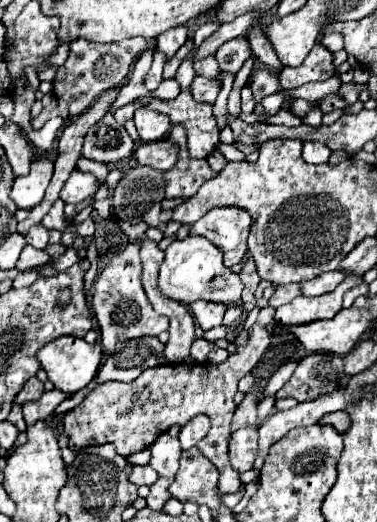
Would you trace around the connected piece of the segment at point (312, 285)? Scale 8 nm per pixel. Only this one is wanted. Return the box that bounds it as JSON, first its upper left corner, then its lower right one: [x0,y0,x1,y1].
[302,269,346,295]

